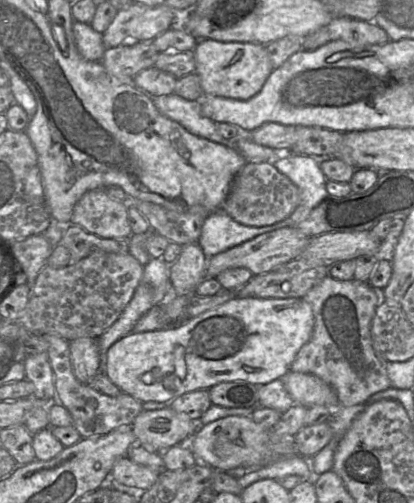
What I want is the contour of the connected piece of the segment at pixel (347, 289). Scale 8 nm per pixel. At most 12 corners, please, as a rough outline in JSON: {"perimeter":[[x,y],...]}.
{"perimeter":[[326,276],[303,297],[314,329],[290,371],[339,406],[391,387],[373,347],[369,282]]}

